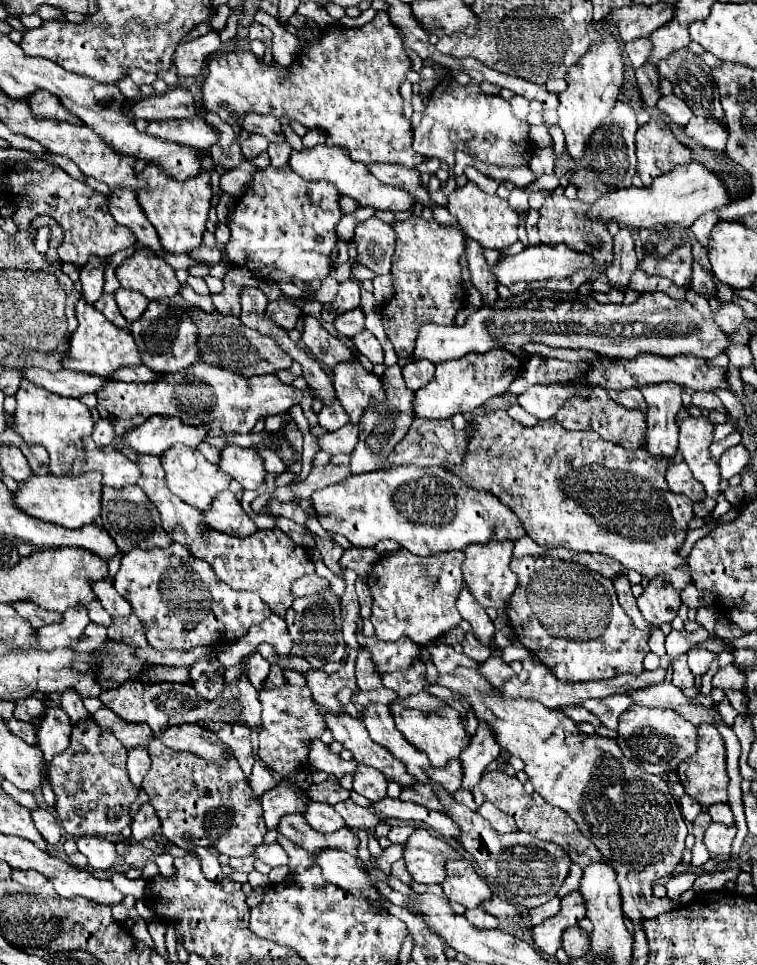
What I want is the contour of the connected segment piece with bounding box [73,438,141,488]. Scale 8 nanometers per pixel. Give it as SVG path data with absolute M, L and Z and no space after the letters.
M85 438L87 462L73 464L73 472L85 474L91 470L99 470L103 474L103 484L111 488L123 488L129 484L137 484L141 478L141 470L127 456L117 452L113 446L95 446L91 438Z

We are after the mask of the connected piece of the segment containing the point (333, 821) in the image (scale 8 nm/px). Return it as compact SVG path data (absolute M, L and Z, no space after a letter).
M307 800L303 816L307 818L307 824L319 832L333 832L333 830L339 830L345 826L343 818L333 810L333 806L329 806L325 802Z

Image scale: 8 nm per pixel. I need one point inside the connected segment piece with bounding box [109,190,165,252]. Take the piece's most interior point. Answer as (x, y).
(123, 203)

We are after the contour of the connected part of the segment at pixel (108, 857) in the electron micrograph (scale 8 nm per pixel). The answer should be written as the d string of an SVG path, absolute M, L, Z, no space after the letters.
M99 836L77 838L77 848L89 860L89 868L95 868L95 870L109 870L117 858L115 844Z

